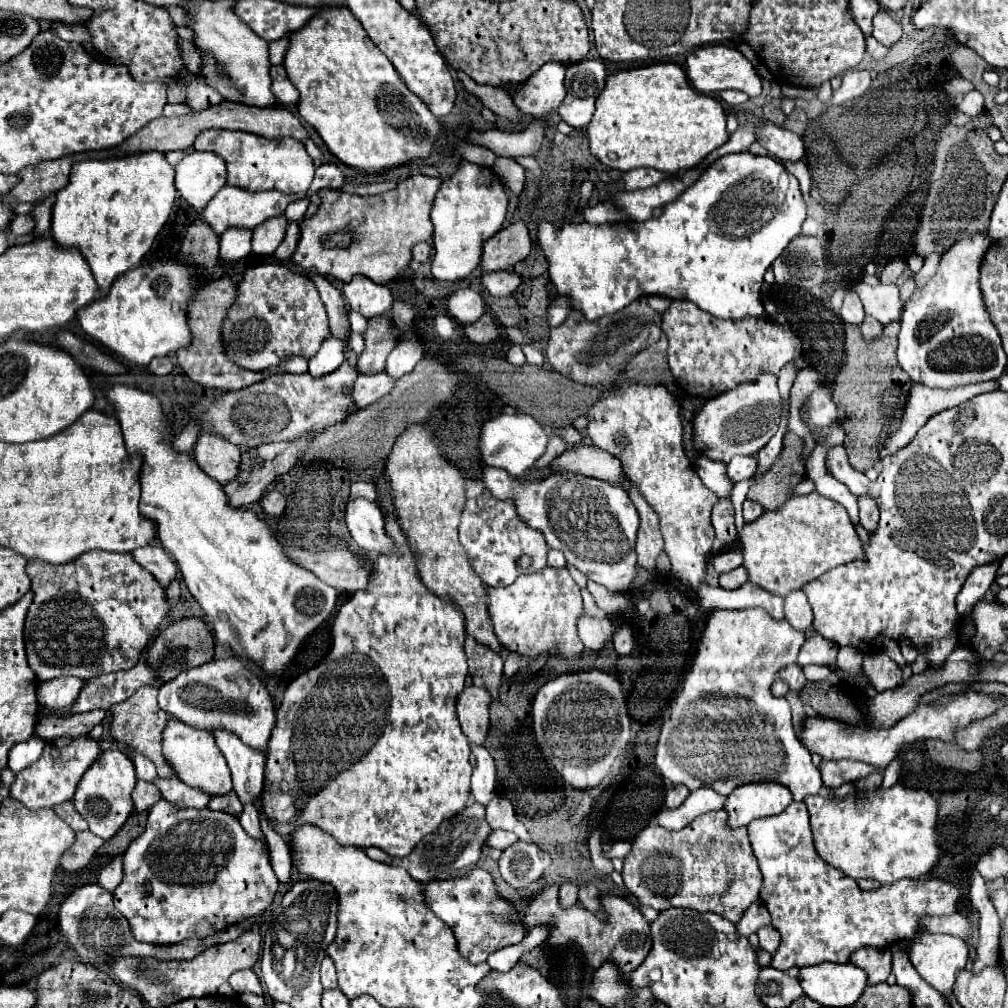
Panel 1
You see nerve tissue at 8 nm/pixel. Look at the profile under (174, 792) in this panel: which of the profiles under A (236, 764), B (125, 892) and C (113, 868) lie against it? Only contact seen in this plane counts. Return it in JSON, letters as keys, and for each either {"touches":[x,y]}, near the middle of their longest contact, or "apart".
{"A":"apart","B":{"touches":[182,808]},"C":"apart"}

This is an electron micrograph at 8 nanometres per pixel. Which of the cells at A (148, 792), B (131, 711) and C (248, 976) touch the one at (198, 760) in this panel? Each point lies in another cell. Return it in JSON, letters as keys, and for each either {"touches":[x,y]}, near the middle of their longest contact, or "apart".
{"A":"apart","B":{"touches":[162,751]},"C":"apart"}

